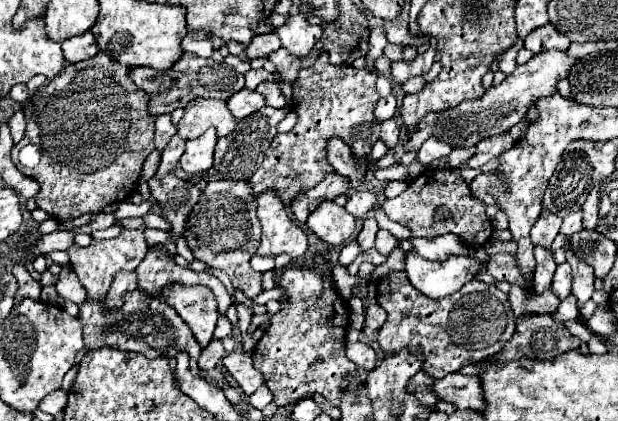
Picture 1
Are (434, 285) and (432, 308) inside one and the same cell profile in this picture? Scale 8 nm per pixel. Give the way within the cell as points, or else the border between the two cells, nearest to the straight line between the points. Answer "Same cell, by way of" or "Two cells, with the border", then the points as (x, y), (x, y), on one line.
Two cells, with the border (408, 277), (411, 285), (418, 289), (422, 296), (426, 298), (444, 299), (449, 295), (453, 295), (453, 293), (459, 292), (462, 288)

